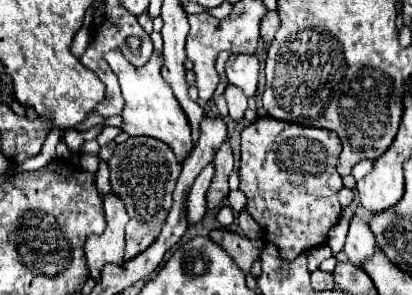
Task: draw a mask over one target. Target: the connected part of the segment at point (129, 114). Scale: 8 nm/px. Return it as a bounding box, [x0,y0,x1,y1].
[105,51,193,163]

